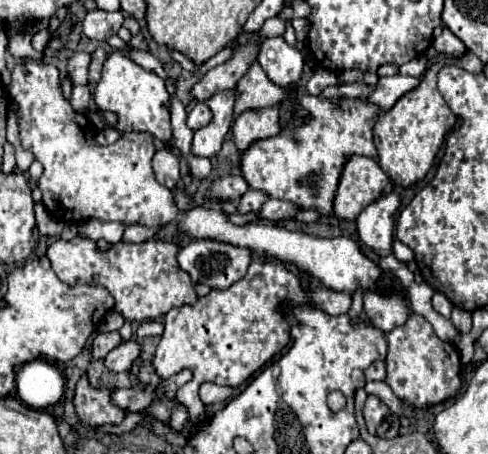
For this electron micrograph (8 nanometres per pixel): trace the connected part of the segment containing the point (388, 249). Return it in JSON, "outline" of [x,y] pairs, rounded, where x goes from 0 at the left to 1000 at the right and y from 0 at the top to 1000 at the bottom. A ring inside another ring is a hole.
{"outline":[[[799,425],[766,443],[766,452],[754,452],[730,487],[738,535],[750,548],[758,548],[770,566],[791,566],[803,557],[807,478],[816,469],[816,456],[816,430]]]}

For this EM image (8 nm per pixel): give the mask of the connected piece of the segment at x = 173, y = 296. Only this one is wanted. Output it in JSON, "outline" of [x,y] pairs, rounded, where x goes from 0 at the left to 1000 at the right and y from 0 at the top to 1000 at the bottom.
{"outline":[[[152,522],[143,531],[115,526],[98,544],[98,570],[107,579],[119,615],[143,632],[156,628],[209,628],[238,663],[238,685],[262,707],[316,707],[340,694],[352,676],[377,667],[398,667],[406,654],[393,632],[389,606],[365,584],[361,566],[369,557],[365,531],[340,526],[299,526],[291,535],[246,531],[225,540],[225,548],[201,548],[197,531],[180,522]]]}

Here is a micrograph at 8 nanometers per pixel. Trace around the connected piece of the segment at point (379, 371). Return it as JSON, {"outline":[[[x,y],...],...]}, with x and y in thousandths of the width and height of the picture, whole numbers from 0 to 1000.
{"outline":[[[766,795],[766,804],[758,804],[750,817],[750,839],[787,839],[787,830],[791,830],[787,795]]]}

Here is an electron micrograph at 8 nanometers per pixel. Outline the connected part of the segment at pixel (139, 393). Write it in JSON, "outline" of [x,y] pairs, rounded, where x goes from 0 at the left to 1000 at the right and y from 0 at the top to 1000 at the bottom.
{"outline":[[[266,852],[266,857],[238,857],[234,861],[234,888],[250,896],[254,905],[299,905],[311,883],[324,874],[324,866],[307,852]]]}

